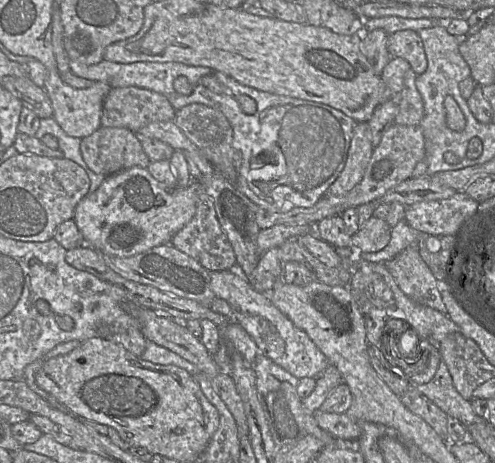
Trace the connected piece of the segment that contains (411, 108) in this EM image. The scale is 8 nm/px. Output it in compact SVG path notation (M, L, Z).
M412 68L405 74L403 89L397 97L398 113L394 124L419 125L424 116L423 100L416 87L416 77Z

